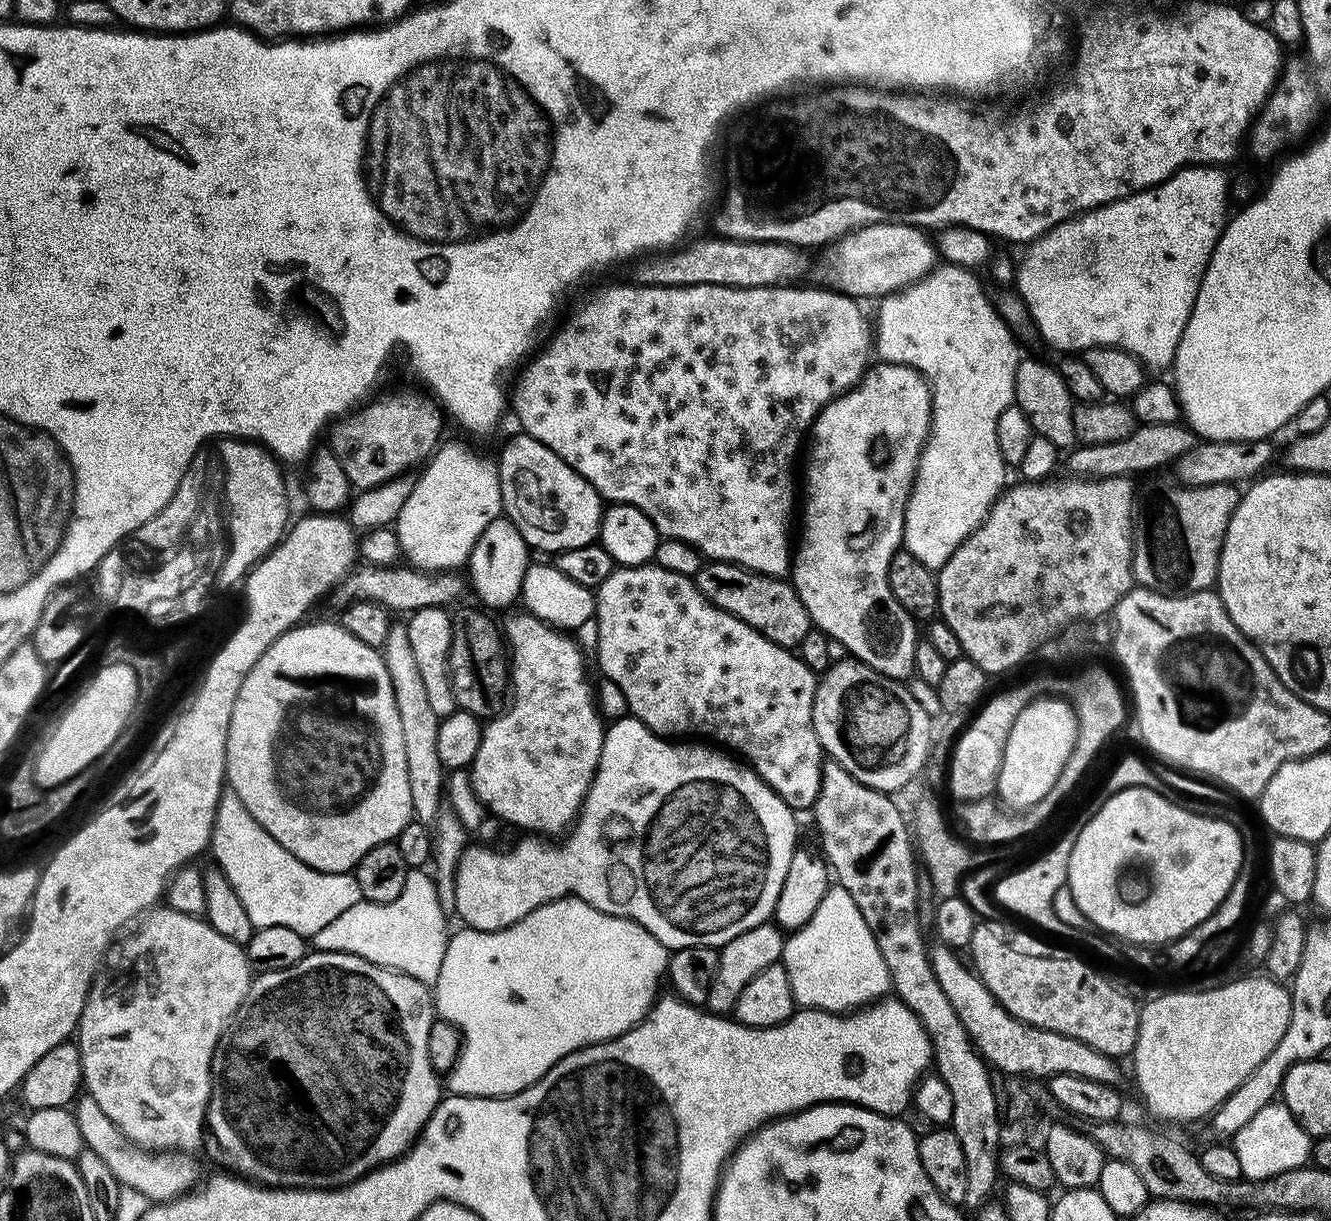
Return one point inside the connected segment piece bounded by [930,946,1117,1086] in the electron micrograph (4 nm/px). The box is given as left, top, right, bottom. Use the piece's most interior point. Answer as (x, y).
(1009, 1045)

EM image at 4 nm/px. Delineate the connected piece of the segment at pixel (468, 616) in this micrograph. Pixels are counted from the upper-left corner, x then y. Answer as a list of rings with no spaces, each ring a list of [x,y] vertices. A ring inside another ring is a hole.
[[[460,608],[453,611],[452,617],[452,644],[448,655],[448,676],[452,683],[452,696],[461,711],[475,716],[483,716],[488,710],[488,700],[496,700],[506,686],[508,668],[500,652],[499,629],[484,614],[483,609]],[[474,678],[478,682],[474,682]],[[482,691],[482,692],[480,692]]]

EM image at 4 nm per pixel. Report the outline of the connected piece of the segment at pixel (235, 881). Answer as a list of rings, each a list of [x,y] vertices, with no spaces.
[[[225,793],[220,799],[209,847],[226,878],[225,883],[242,902],[255,929],[282,926],[299,936],[314,938],[343,911],[363,901],[353,873],[315,871],[294,858],[262,830],[235,793]]]

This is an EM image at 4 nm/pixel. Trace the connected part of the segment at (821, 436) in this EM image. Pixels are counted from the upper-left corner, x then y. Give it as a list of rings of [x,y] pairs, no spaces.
[[[880,362],[876,366],[877,368],[872,366],[865,371],[864,379],[855,388],[837,396],[827,404],[814,421],[814,432],[816,428],[816,440],[820,443],[820,456],[823,457],[823,462],[827,465],[840,464],[840,472],[852,472],[852,520],[828,520],[828,544],[824,544],[824,548],[812,548],[812,552],[808,552],[808,548],[802,543],[800,544],[804,550],[804,556],[794,556],[794,563],[790,568],[790,583],[800,596],[804,609],[808,611],[809,621],[821,632],[824,632],[829,641],[840,643],[845,648],[845,653],[856,657],[863,664],[869,664],[875,672],[881,672],[883,676],[888,676],[892,680],[904,682],[916,670],[916,646],[918,643],[916,628],[918,628],[918,624],[912,619],[912,615],[900,605],[898,598],[894,598],[894,594],[890,590],[888,571],[892,565],[892,558],[897,555],[904,539],[904,507],[908,504],[908,495],[912,492],[913,481],[916,479],[920,453],[924,451],[924,445],[929,437],[933,393],[930,391],[929,381],[910,365]]]

